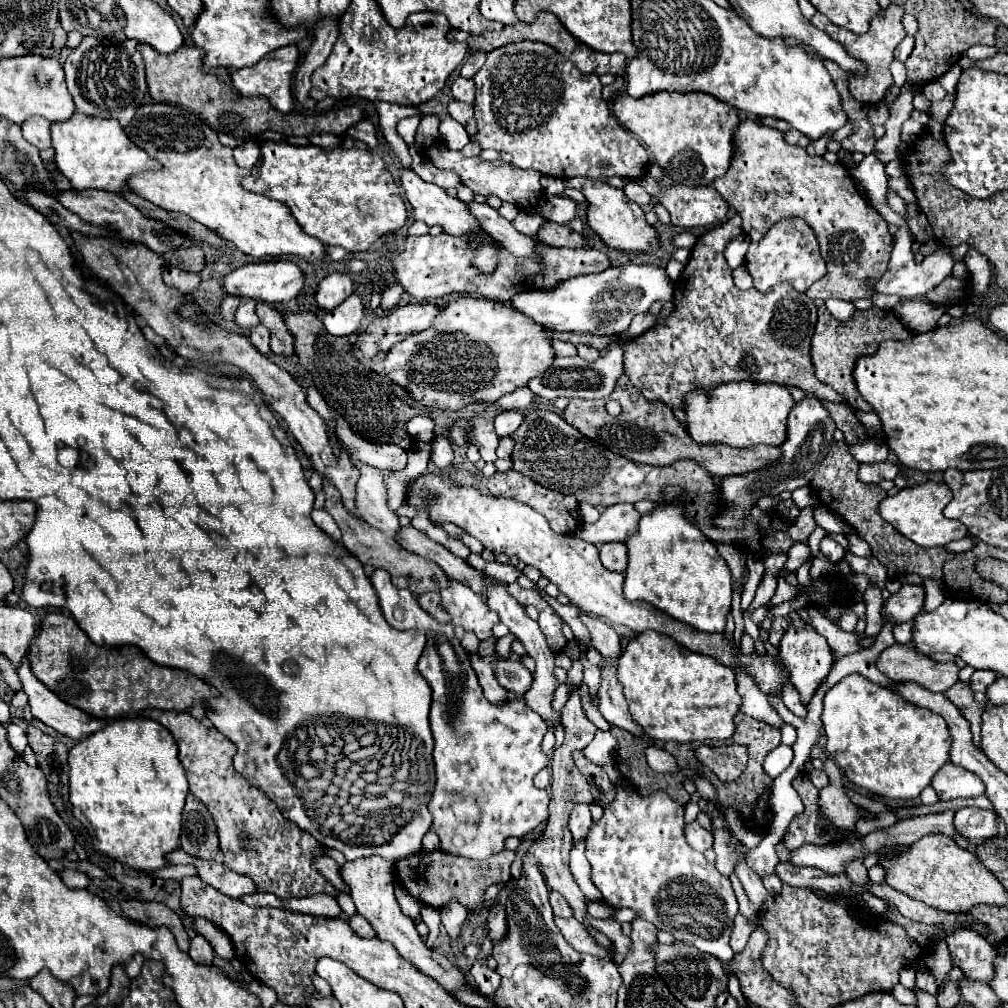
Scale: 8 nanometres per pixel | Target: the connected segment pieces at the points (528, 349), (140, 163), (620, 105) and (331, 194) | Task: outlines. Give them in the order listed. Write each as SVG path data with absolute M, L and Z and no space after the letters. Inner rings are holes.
M460 296L450 300L438 312L434 324L390 348L384 358L384 370L392 382L402 386L418 404L426 410L460 410L474 402L492 404L504 394L526 386L534 376L542 376L554 360L554 350L544 328L534 320L504 302L494 302L488 298Z
M74 112L74 116L66 122L58 122L50 126L52 146L54 146L54 162L58 170L70 180L74 190L106 190L106 192L122 192L126 188L126 178L142 172L142 170L160 170L158 160L150 158L142 148L132 144L126 136L124 128L118 120L106 120L98 116L82 116Z
M620 92L614 98L614 116L654 156L658 166L684 186L710 186L720 178L734 156L732 132L738 126L738 110L704 92L656 92L632 98Z
M264 142L260 144L260 160L250 170L250 176L242 178L242 186L250 192L284 202L300 228L322 240L322 244L342 246L348 252L368 250L378 238L396 232L406 224L406 206L400 198L398 186L390 172L384 168L380 156L370 150L334 150L326 152L318 146L292 146L288 142Z

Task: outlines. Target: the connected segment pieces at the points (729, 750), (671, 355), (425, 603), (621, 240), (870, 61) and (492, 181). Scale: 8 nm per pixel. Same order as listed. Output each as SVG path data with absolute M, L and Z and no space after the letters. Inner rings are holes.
M740 744L700 746L698 762L708 766L722 782L732 782L732 780L738 780L738 776L744 772L748 754L746 754L746 748Z
M736 214L724 224L702 234L692 248L690 260L682 270L674 286L674 312L670 318L658 320L656 326L644 334L632 338L624 346L624 374L646 396L646 400L662 400L670 408L680 408L684 396L694 388L710 390L726 380L750 380L750 382L776 382L784 386L802 388L808 394L824 400L844 400L830 386L822 384L814 376L810 362L810 338L816 324L816 304L804 294L794 292L790 284L776 284L770 292L758 292L754 288L740 290L732 280L732 270L726 264L726 244L742 234L742 220Z
M427 592L418 597L418 604L430 614L434 616L438 622L450 622L448 614L442 610L441 597L439 593L436 592Z
M568 178L562 180L564 186L568 188L576 188L580 190L588 204L588 226L600 234L602 242L610 248L618 248L618 250L626 250L626 252L648 252L648 250L656 250L658 240L656 240L656 230L644 220L644 212L638 204L634 204L624 190L612 188L600 180L590 180L590 178Z
M890 4L890 8L888 8L884 14L874 16L874 20L870 22L870 30L868 30L866 34L860 34L860 36L854 34L854 32L850 32L850 30L846 30L846 28L834 26L834 24L832 24L826 16L822 16L820 12L816 12L816 14L812 16L812 24L814 24L818 30L826 32L832 40L838 40L838 42L846 48L846 52L848 52L852 58L862 60L862 64L866 64L866 72L864 72L862 76L850 76L848 92L850 92L850 96L854 96L854 100L858 100L858 102L862 102L862 104L870 104L870 106L872 106L872 104L878 104L878 102L884 100L888 88L892 86L892 74L890 74L890 64L892 64L892 60L894 60L892 52L894 52L894 48L900 44L900 40L906 36L904 26L902 26L902 16L904 16L904 10L902 10L900 6Z
M434 142L432 146L428 146L426 150L432 150L432 152L424 152L424 158L430 160L436 168L448 168L448 170L454 170L456 174L460 174L462 182L474 190L474 194L484 194L484 196L500 196L504 202L510 202L518 208L534 208L538 204L538 200L542 198L542 188L540 188L540 174L534 172L534 170L522 170L522 168L514 168L512 164L508 162L502 162L502 160L492 160L492 162L486 162L482 160L480 156L474 156L474 158L468 158L460 152L452 152L448 150L442 142Z

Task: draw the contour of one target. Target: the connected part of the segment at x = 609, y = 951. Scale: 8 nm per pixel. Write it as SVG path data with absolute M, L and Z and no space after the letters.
M556 918L556 926L562 930L566 942L578 952L586 952L586 954L592 954L592 956L598 956L598 958L606 958L606 956L614 954L614 946L602 948L602 944L598 944L592 938L588 928L574 918L568 918L568 920L566 918Z

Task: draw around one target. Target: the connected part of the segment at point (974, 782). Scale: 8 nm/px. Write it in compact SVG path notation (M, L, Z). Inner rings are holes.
M946 762L940 772L932 778L932 788L936 790L940 800L954 800L954 798L976 798L984 794L982 780L956 766L954 762Z

